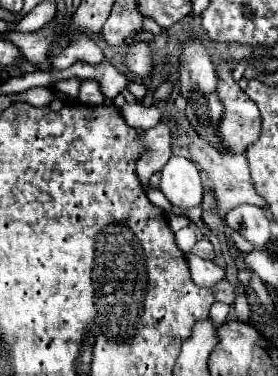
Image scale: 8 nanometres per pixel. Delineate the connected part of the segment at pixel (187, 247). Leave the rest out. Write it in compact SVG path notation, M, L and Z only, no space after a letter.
M188 226L175 232L175 240L177 240L179 250L181 250L183 254L189 254L189 252L191 252L191 248L195 246L195 242L197 242L197 236L195 236L193 228Z

